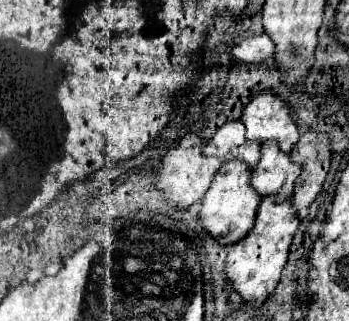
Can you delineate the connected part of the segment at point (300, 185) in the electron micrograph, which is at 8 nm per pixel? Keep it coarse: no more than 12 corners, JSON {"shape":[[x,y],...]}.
{"shape":[[308,129],[290,157],[304,167],[292,195],[300,213],[330,171],[330,135]]}

